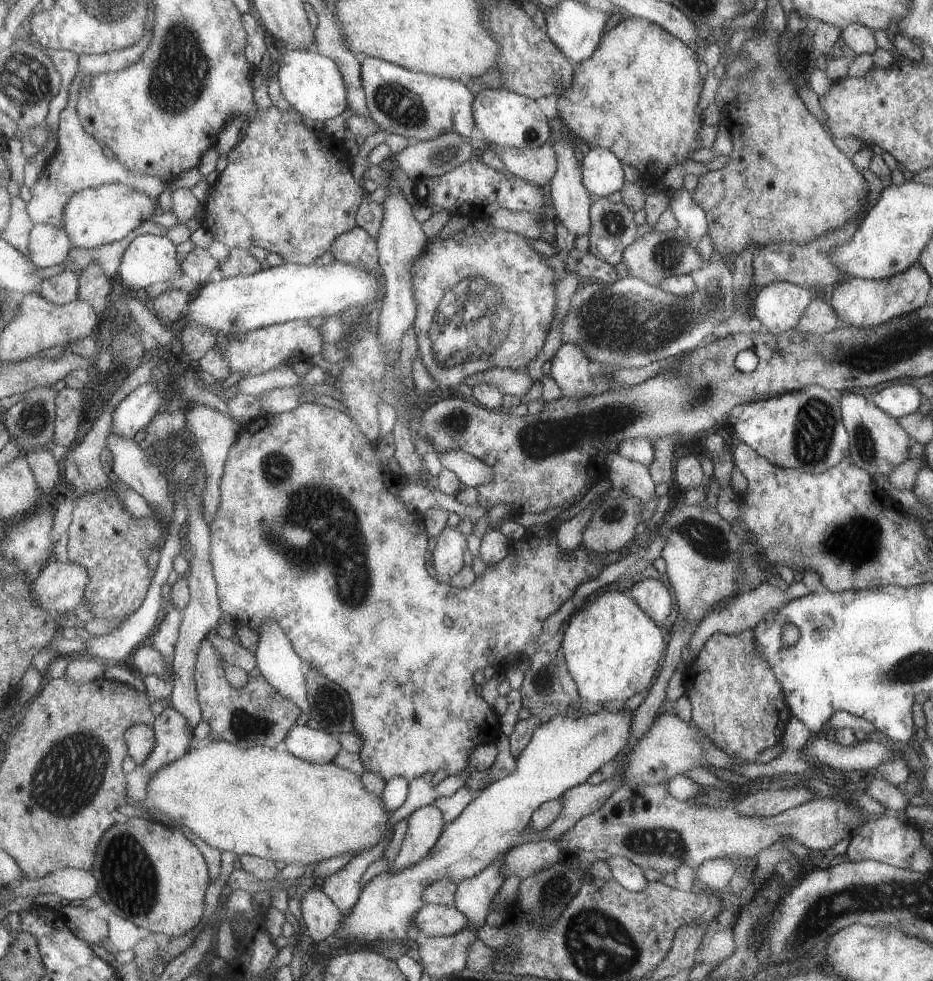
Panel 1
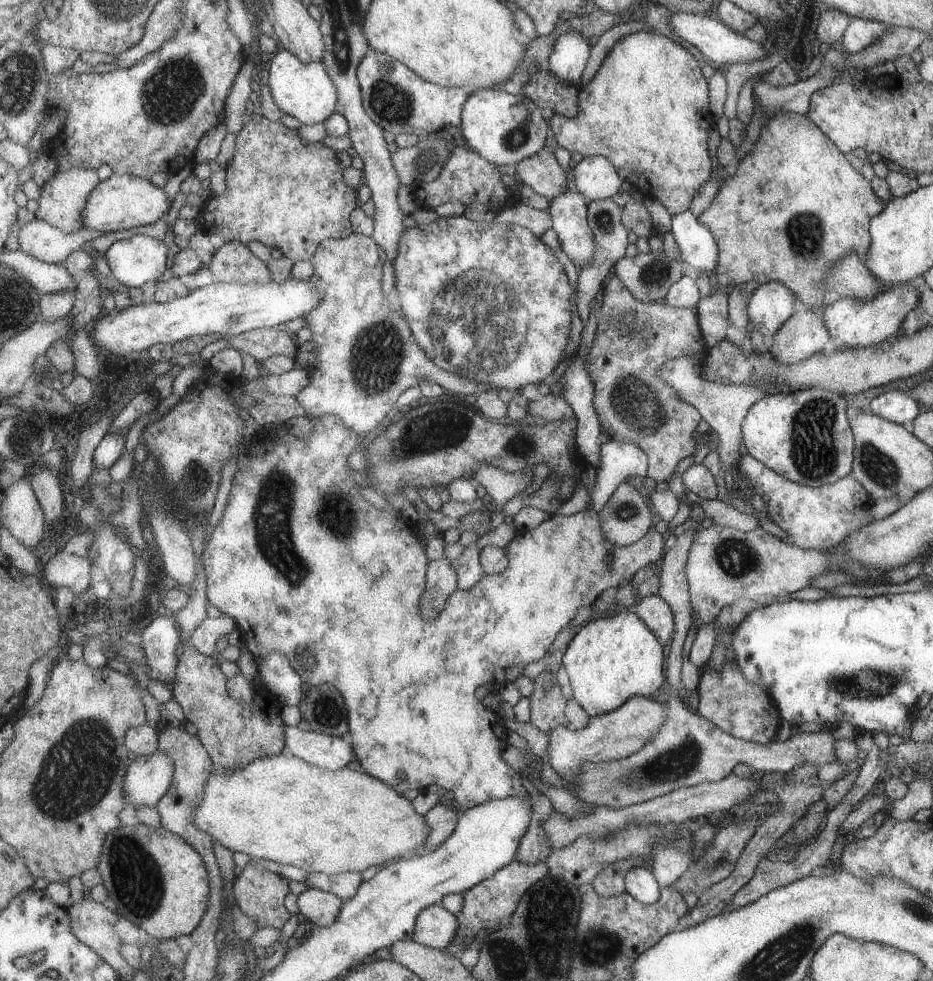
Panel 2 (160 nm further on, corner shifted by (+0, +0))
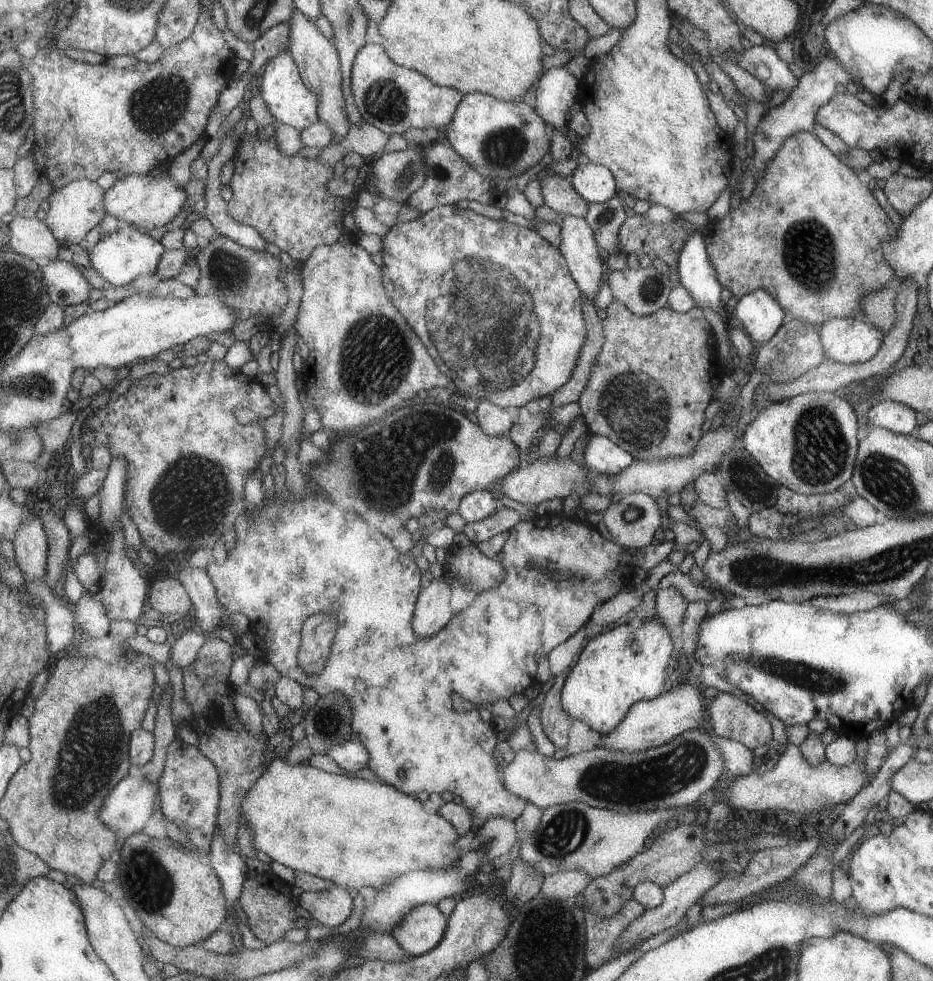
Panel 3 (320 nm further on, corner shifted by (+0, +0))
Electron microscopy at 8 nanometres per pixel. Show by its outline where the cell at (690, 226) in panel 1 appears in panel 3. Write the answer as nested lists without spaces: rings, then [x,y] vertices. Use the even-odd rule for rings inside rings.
[[[691,232],[677,256],[676,274],[678,285],[682,285],[693,298],[695,307],[711,308],[716,312],[721,304],[722,287],[717,282],[717,272],[709,262],[704,238],[699,232]]]

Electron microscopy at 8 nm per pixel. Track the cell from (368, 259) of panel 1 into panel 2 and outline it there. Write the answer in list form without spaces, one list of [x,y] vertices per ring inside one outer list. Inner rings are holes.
[[[353,232],[348,238],[325,240],[312,262],[315,264],[315,274],[311,282],[325,294],[325,300],[313,312],[307,312],[303,316],[307,320],[306,326],[313,332],[312,341],[316,345],[314,352],[317,357],[310,366],[311,384],[296,397],[310,416],[341,416],[355,434],[368,438],[371,436],[369,430],[375,430],[375,426],[391,410],[399,394],[407,388],[418,386],[421,380],[464,396],[477,396],[490,390],[487,384],[437,368],[424,355],[420,346],[415,344],[408,322],[396,306],[388,304],[386,296],[381,292],[382,263],[379,262],[376,242],[371,236]]]

